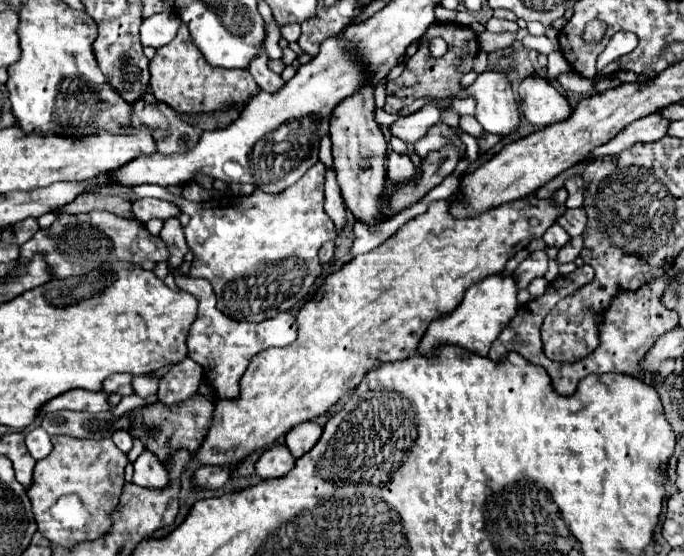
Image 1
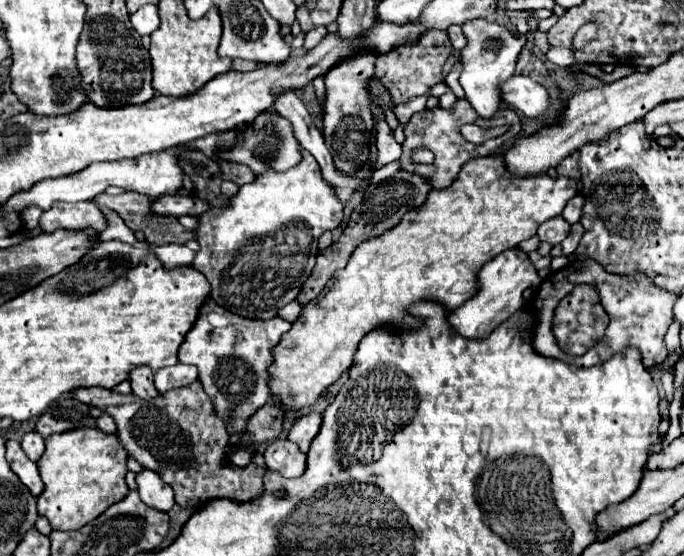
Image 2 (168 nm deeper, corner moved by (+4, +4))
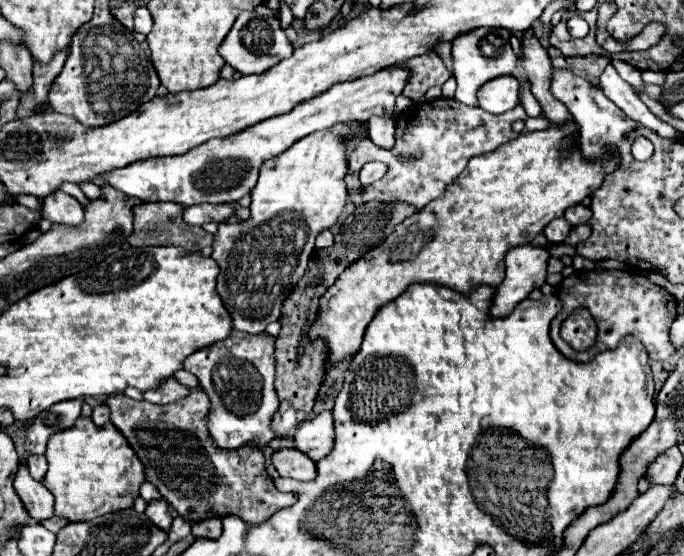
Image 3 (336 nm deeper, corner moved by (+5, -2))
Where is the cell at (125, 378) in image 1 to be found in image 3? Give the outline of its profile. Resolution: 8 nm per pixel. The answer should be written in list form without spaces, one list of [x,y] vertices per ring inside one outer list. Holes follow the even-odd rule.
[[[164,379],[164,383],[160,383],[160,387],[156,391],[146,391],[144,399],[150,403],[158,403],[158,405],[166,405],[172,403],[180,397],[184,397],[188,393],[186,387],[182,387],[178,381],[174,379]]]

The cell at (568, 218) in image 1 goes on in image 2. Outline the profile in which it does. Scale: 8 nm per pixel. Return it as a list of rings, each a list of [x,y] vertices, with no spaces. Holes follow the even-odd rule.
[[[577,195],[577,197],[573,197],[573,199],[565,205],[561,217],[563,217],[567,223],[573,225],[573,223],[579,221],[579,217],[581,217],[581,209],[583,209],[583,197]]]

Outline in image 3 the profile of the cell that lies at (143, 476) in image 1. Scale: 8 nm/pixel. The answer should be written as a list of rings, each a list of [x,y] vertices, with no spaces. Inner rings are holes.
[[[152,499],[152,501],[148,501],[148,505],[146,505],[146,515],[150,517],[150,521],[156,525],[156,527],[160,527],[160,529],[164,529],[164,531],[168,531],[170,529],[170,525],[172,525],[172,515],[170,515],[170,505],[164,501],[164,499]]]

